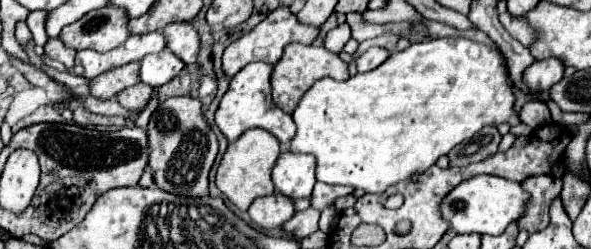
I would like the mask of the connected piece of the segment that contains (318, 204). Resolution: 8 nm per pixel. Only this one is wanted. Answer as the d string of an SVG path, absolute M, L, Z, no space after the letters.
M316 182L314 192L312 192L312 196L310 196L310 202L312 202L310 206L312 206L314 210L322 212L322 210L334 206L336 198L346 196L346 194L352 194L352 192L354 192L354 188L350 188L350 186L332 186L332 184Z

